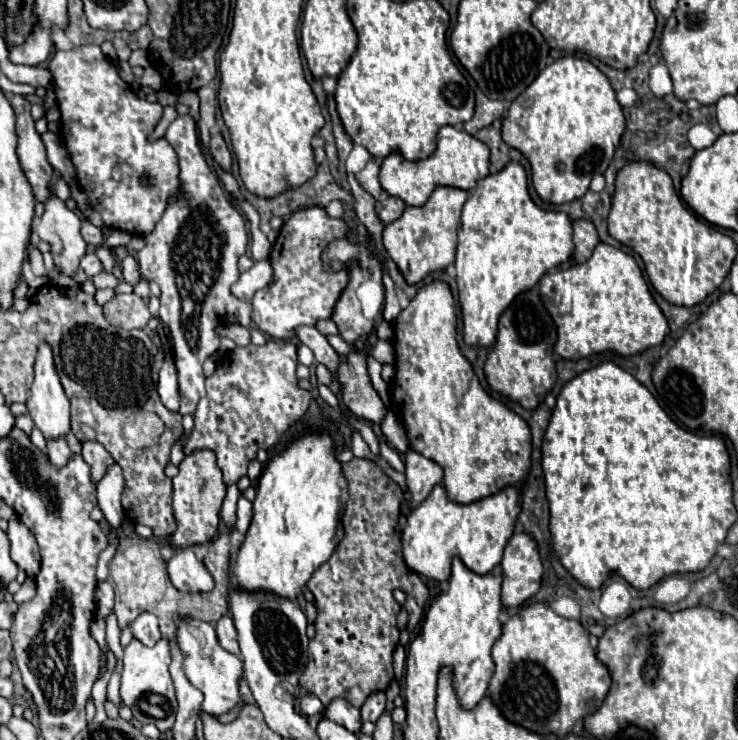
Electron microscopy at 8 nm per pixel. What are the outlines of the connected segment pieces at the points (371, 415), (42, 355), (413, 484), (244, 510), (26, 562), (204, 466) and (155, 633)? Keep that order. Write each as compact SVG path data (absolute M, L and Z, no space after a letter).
M352 352L348 356L340 356L338 380L342 384L342 402L346 408L358 418L364 418L372 424L382 424L386 408L370 382L366 354Z
M48 344L40 346L34 372L36 372L36 380L32 384L32 394L26 404L34 420L34 426L44 434L46 440L68 436L70 434L70 402L54 372L52 350L48 348Z
M408 450L408 454L404 456L404 464L406 464L406 484L412 494L412 502L420 504L428 498L434 486L442 484L442 468L414 450Z
M240 496L238 500L238 510L236 510L236 528L246 534L248 526L250 526L250 520L253 515L252 502L246 500L244 496Z
M12 518L8 522L8 540L10 540L10 556L12 560L18 564L18 568L22 568L28 576L36 576L40 572L40 552L38 552L38 544L36 538L32 536L32 532L18 520Z
M208 450L194 452L192 456L186 456L182 464L178 466L178 476L172 478L174 482L174 518L176 518L176 530L168 538L168 546L174 550L196 546L196 544L208 544L218 532L220 524L220 510L222 502L226 498L226 484L222 480L222 472L216 466L216 456Z
M140 614L134 622L132 622L132 634L134 638L138 638L144 646L152 646L156 644L162 636L160 636L160 628L158 628L158 618L154 614Z

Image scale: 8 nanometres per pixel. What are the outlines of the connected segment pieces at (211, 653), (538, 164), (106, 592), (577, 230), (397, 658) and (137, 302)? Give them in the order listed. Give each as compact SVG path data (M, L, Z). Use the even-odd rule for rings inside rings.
M178 616L176 618L176 642L178 648L184 656L184 672L188 676L188 680L204 694L204 702L202 702L202 710L214 716L220 716L224 712L228 712L232 706L236 706L240 702L240 694L238 694L238 680L242 678L242 660L230 652L226 652L218 640L216 640L216 632L214 626L210 622L202 622L190 616Z
M579 55L564 56L546 66L538 78L512 102L502 120L502 140L526 156L532 166L532 186L536 194L542 198L542 202L556 206L582 198L588 192L592 176L604 174L612 162L622 132L624 114L616 100L616 92L612 90L608 78L588 58Z
M102 582L96 588L96 606L98 606L98 616L106 618L108 614L114 612L114 590L110 582Z
M576 220L574 224L574 260L580 264L580 262L586 262L588 256L592 256L596 244L600 242L598 240L598 234L596 234L596 228L590 220Z
M398 646L396 652L394 652L394 674L396 674L396 682L400 682L402 676L404 676L404 662L406 662L404 648Z
M118 294L104 304L104 316L110 324L120 328L146 328L150 320L150 310L142 298L136 294Z

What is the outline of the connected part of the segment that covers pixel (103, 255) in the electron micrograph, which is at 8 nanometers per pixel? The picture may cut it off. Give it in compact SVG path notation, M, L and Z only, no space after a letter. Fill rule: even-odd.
M100 246L100 248L96 250L96 256L100 258L100 262L102 262L102 266L104 266L104 272L112 274L112 270L114 270L114 264L116 264L116 260L114 260L112 252L110 252L106 246Z

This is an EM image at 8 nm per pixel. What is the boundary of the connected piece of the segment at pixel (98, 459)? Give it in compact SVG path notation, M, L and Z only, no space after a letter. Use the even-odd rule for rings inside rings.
M96 442L82 444L82 458L90 466L90 474L92 474L94 484L98 484L104 478L106 470L114 464L110 452L102 444L96 444Z

